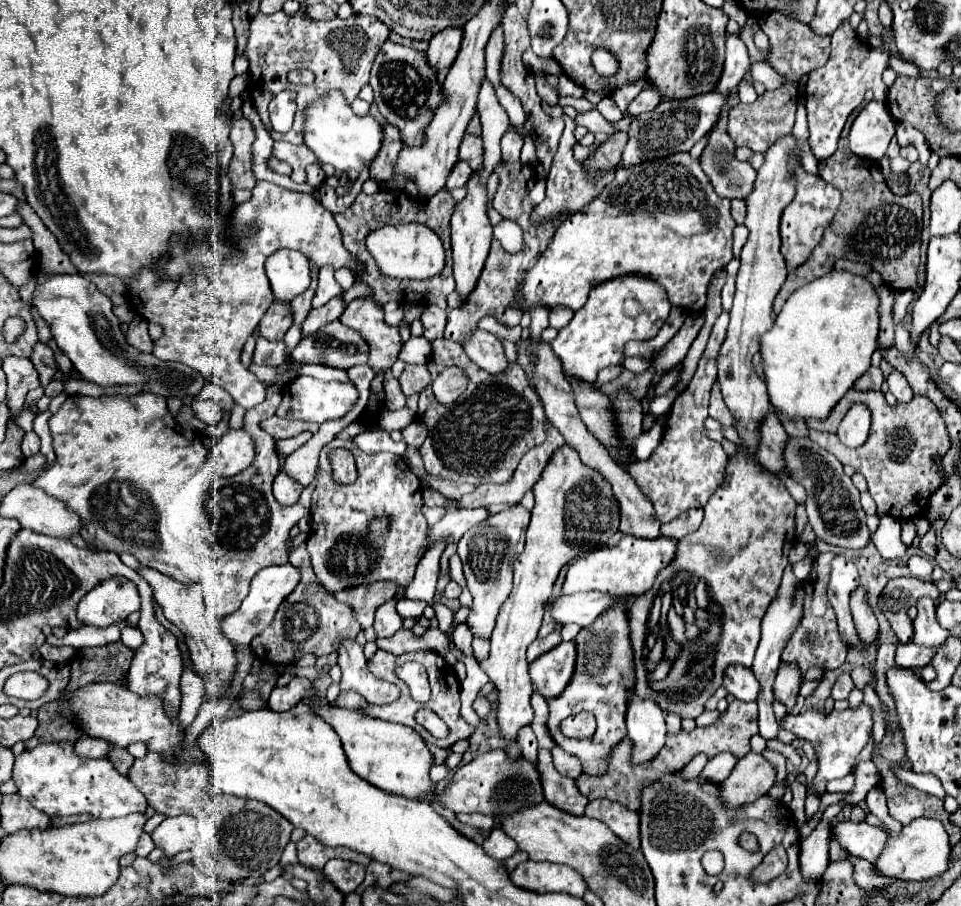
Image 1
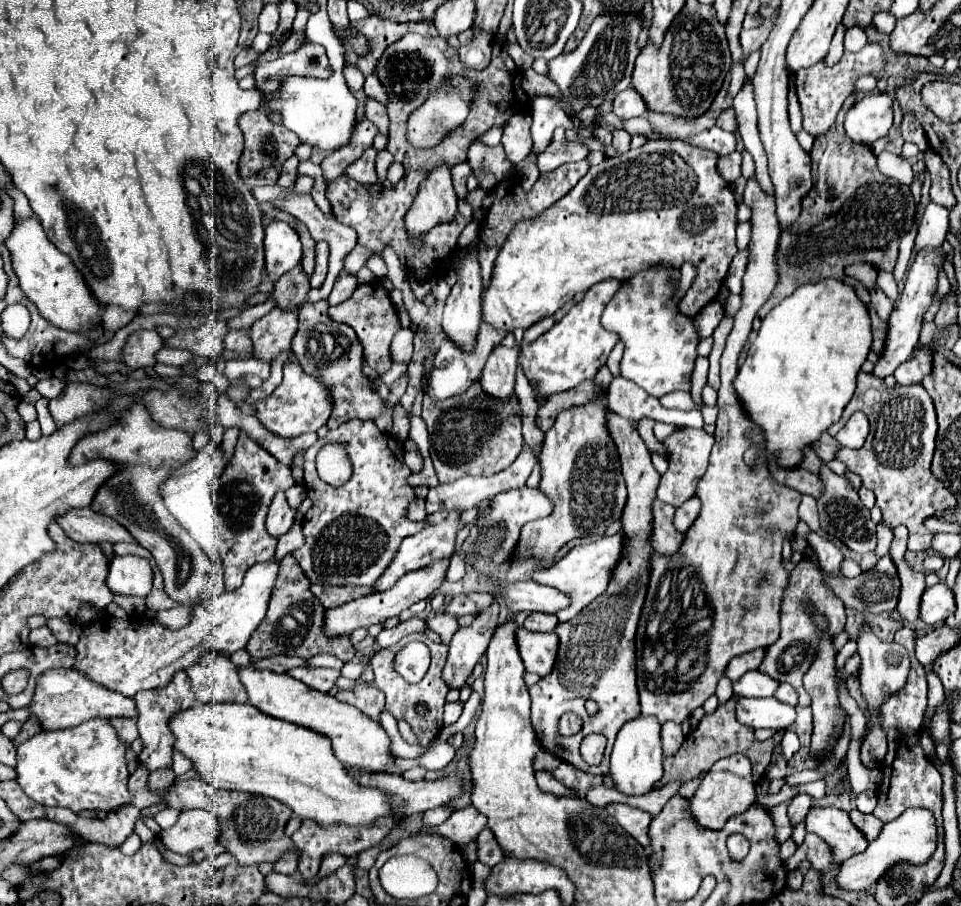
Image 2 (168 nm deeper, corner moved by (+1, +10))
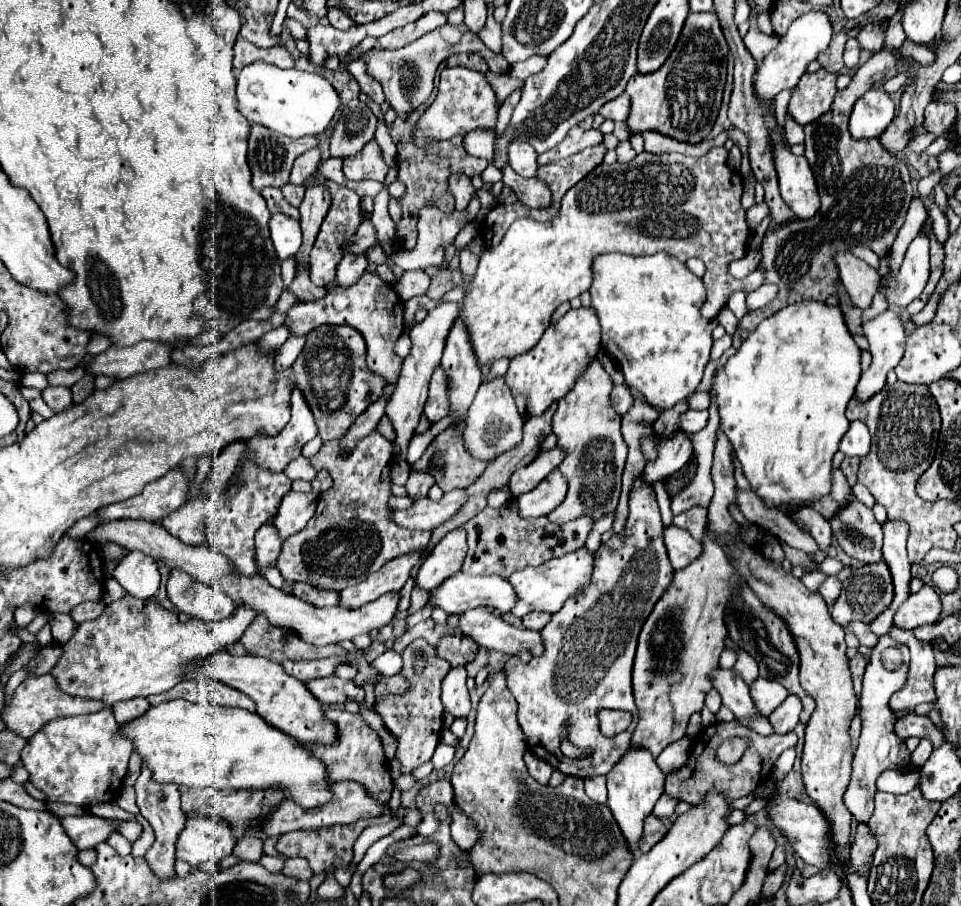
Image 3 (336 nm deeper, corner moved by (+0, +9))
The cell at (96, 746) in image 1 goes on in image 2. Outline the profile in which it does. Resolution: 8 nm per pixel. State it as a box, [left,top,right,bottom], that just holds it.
[111,717,139,745]

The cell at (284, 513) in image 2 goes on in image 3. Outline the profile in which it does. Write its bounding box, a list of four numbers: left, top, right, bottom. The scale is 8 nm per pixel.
[256,520,284,570]

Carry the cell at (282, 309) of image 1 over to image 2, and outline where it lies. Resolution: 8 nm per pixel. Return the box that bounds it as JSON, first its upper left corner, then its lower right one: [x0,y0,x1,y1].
[271,263,311,311]

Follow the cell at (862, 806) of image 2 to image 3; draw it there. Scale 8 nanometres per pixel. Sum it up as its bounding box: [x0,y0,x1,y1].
[844,636,910,822]

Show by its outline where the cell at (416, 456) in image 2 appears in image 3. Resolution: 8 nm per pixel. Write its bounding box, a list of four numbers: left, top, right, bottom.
[406,468,434,500]

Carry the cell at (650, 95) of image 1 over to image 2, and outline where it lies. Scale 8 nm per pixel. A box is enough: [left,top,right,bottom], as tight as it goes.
[613,87,647,119]

